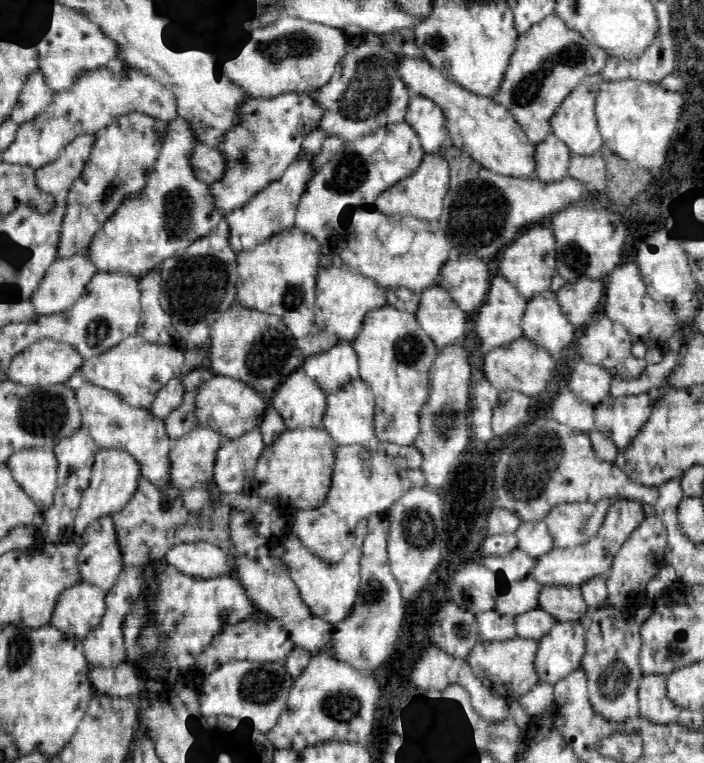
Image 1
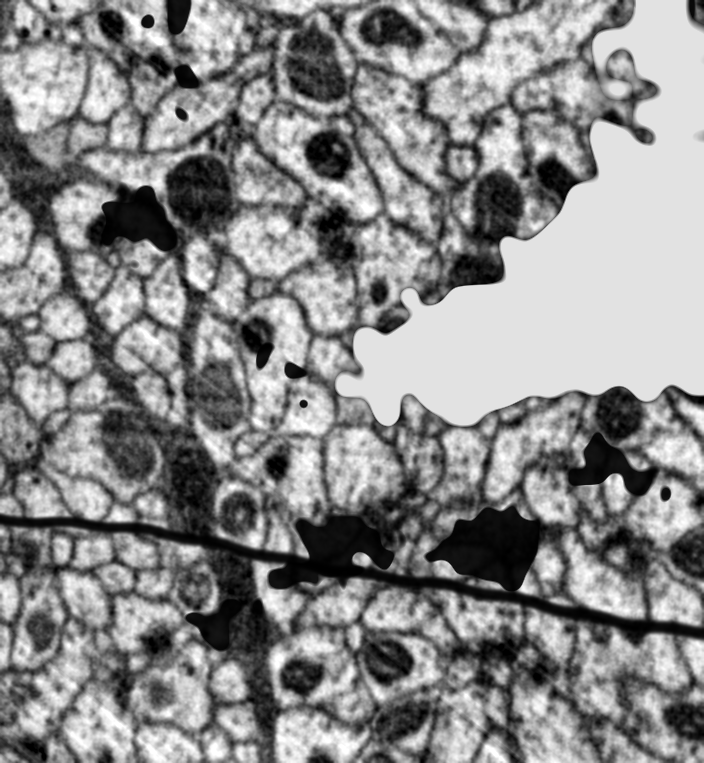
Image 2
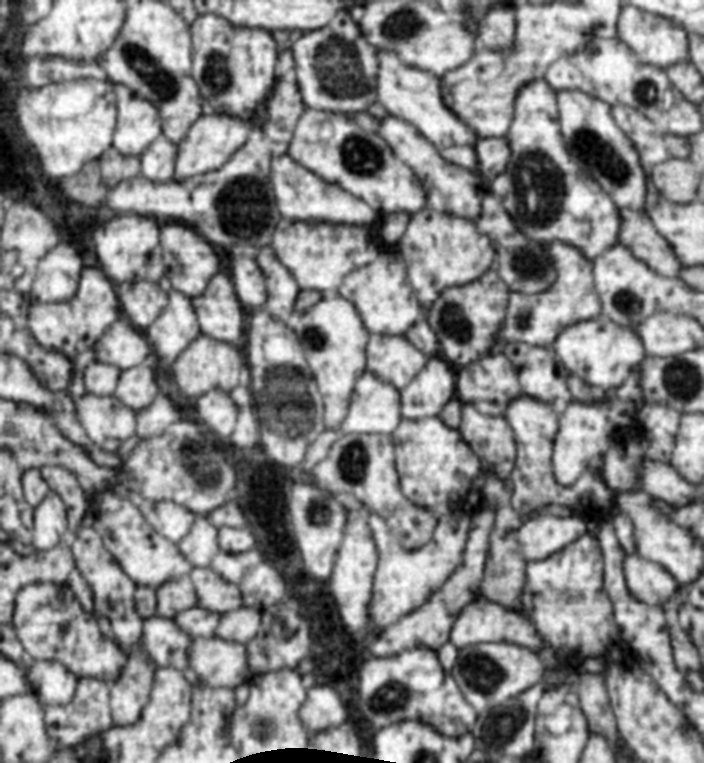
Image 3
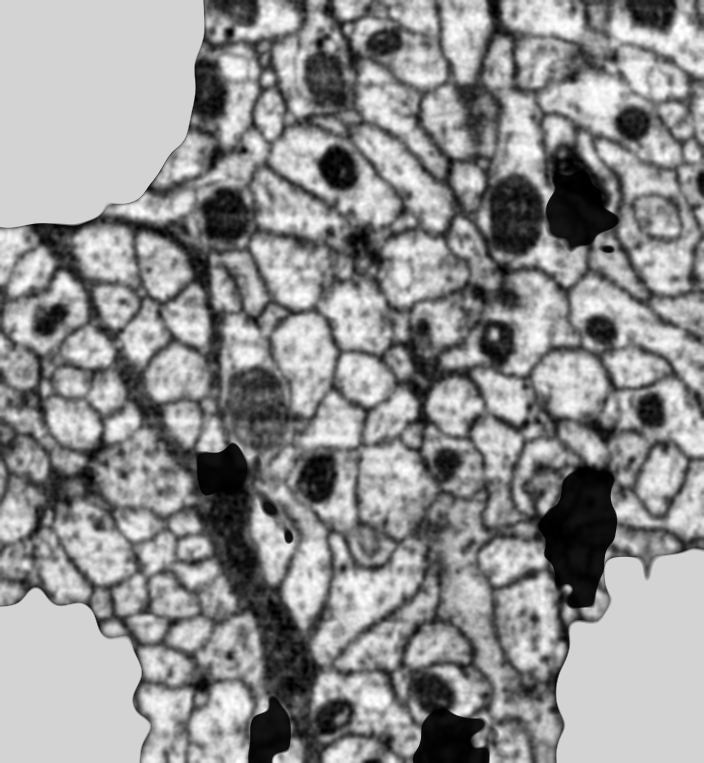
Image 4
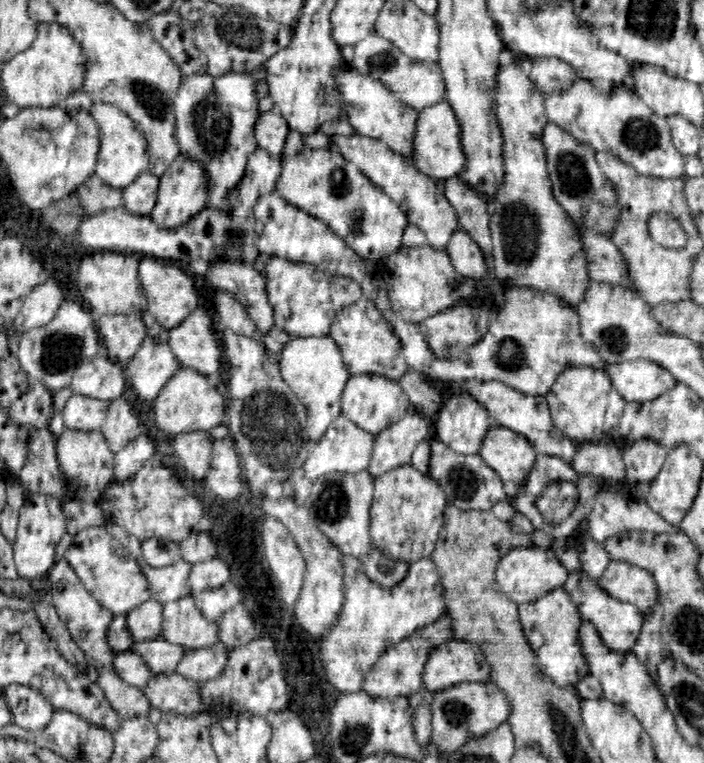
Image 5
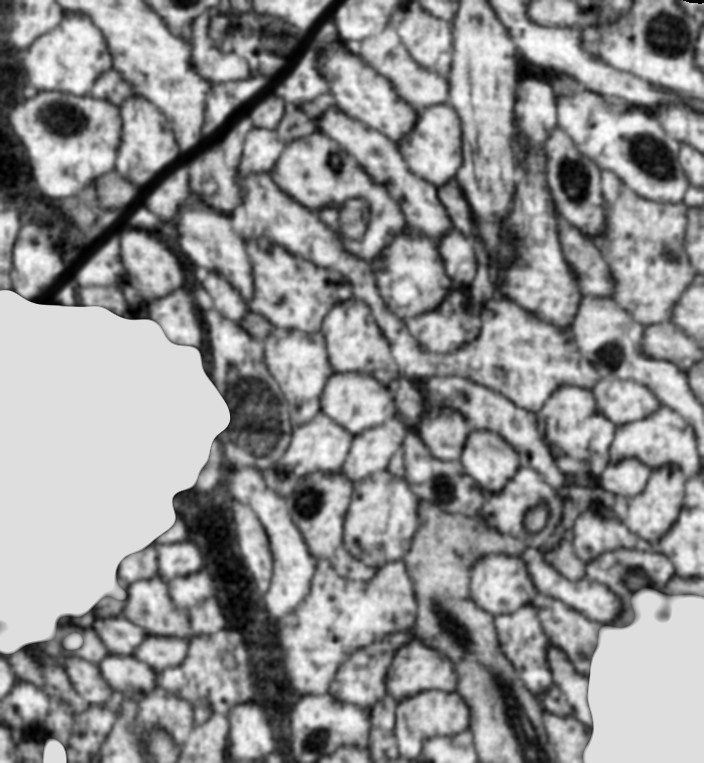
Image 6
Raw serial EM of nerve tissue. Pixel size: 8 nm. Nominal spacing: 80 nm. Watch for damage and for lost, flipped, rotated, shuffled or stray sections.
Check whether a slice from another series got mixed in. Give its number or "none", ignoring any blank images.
none

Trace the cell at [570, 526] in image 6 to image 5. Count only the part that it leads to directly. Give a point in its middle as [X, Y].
[595, 559]

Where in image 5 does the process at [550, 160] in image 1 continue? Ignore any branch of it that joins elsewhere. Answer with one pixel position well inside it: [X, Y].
[139, 197]

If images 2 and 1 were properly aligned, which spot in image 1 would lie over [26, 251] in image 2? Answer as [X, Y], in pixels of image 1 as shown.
[648, 282]

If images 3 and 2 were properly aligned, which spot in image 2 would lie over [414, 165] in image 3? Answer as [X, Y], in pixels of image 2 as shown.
[374, 170]

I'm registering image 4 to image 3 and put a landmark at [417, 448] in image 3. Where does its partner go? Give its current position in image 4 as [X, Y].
[384, 465]

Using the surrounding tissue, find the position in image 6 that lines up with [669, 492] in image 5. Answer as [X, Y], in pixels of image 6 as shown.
[651, 515]

